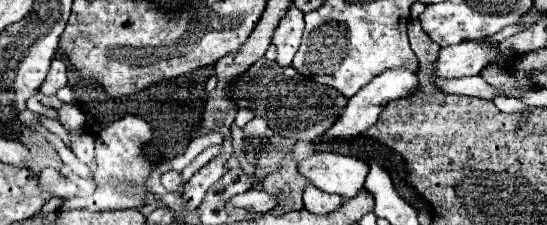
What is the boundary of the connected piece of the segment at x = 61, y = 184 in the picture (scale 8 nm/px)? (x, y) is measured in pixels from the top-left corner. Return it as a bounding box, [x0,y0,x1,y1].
[38,167,77,199]

